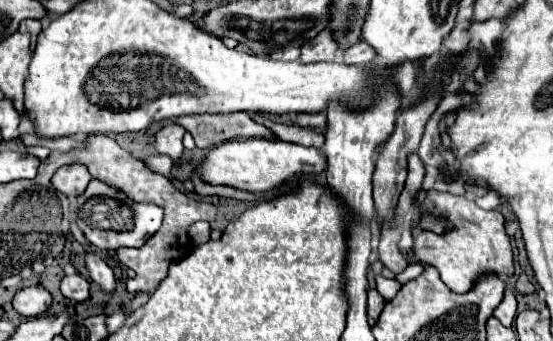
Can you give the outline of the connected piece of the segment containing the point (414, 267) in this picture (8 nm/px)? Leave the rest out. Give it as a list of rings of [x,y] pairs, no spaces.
[[[410,262],[410,264],[400,272],[400,274],[396,274],[396,280],[398,280],[400,284],[406,284],[408,280],[416,278],[422,270],[424,270],[424,266],[422,266],[420,262]]]

